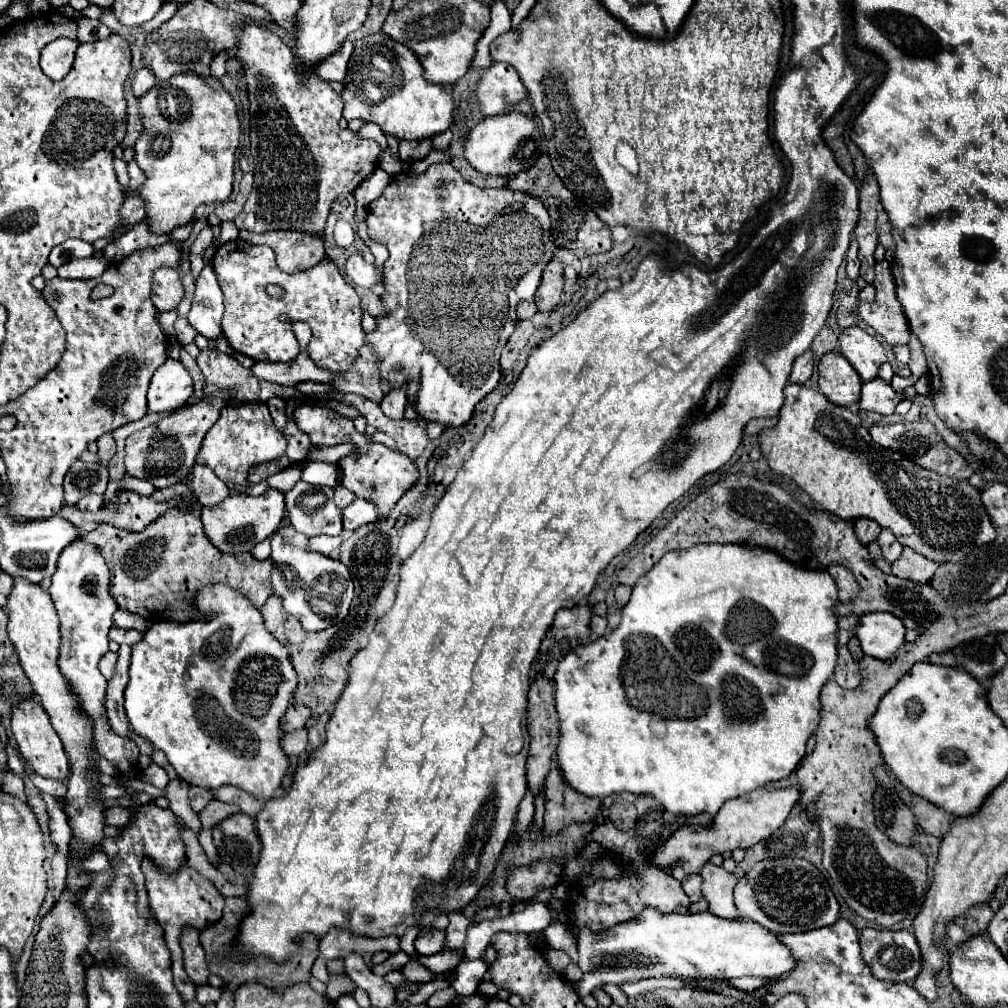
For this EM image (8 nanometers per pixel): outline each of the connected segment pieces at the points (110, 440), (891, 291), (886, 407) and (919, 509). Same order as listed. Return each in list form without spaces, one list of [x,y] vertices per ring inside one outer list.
[[[106,433],[106,435],[102,435],[100,439],[98,439],[98,465],[108,465],[108,461],[114,457],[114,453],[116,453],[116,443],[114,443],[114,437],[110,435],[110,433]]]
[[[888,261],[876,263],[874,287],[876,287],[876,301],[874,303],[860,301],[856,313],[870,327],[874,327],[890,345],[908,343],[910,327],[902,311],[902,305],[896,299],[896,285],[894,285],[894,277],[890,273]]]
[[[880,377],[862,385],[862,399],[858,403],[860,411],[878,411],[882,415],[892,415],[896,405],[902,399],[910,399],[906,391],[894,391],[890,383],[884,383]]]
[[[790,383],[784,389],[784,395],[786,399],[780,421],[776,427],[760,433],[760,449],[772,471],[776,471],[780,477],[792,479],[814,499],[820,509],[826,509],[846,521],[856,521],[862,517],[874,519],[880,523],[880,527],[890,529],[904,547],[910,547],[936,563],[962,561],[972,553],[974,547],[988,545],[996,539],[996,527],[982,505],[980,491],[968,481],[938,475],[902,457],[898,451],[876,445],[868,429],[862,425],[858,413],[834,405],[826,399],[826,395],[812,387]]]

